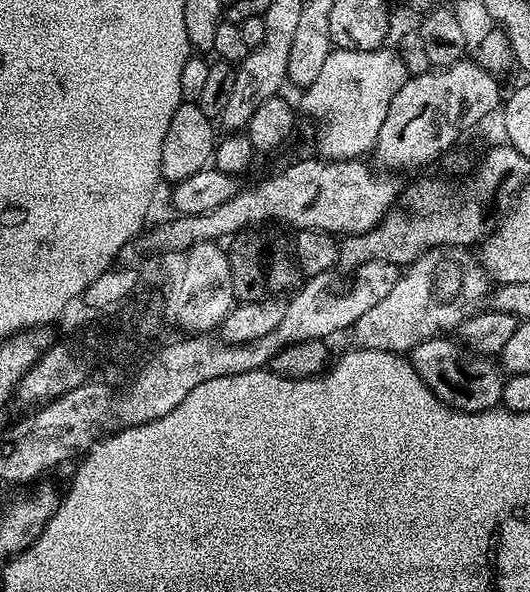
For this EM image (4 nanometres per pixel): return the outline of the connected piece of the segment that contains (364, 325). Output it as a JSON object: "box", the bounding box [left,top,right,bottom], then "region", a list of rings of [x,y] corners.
{"box":[352,247,492,353],"region":[[[470,247],[427,248],[399,274],[396,285],[384,301],[372,305],[372,309],[354,323],[352,336],[355,344],[364,349],[408,353],[420,345],[420,341],[457,332],[463,321],[483,310],[491,290],[492,280],[486,274],[481,258]]]}

